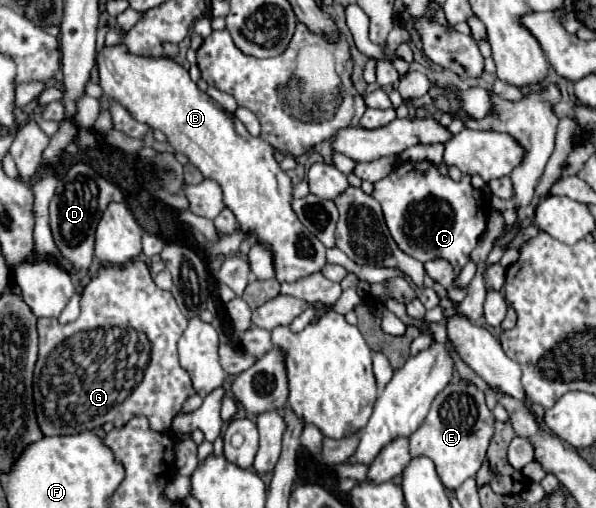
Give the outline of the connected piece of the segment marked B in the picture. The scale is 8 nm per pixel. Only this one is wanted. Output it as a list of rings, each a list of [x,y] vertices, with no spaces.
[[[119,43],[113,47],[103,45],[103,49],[97,53],[97,71],[99,71],[99,83],[105,91],[105,95],[113,101],[119,101],[137,121],[149,125],[151,129],[159,129],[165,133],[169,145],[175,151],[181,151],[187,155],[187,159],[203,173],[203,177],[213,179],[223,189],[223,203],[235,213],[239,227],[243,231],[253,231],[257,241],[269,243],[275,253],[275,279],[279,283],[283,281],[297,281],[301,277],[307,277],[315,271],[321,271],[325,261],[325,247],[323,243],[307,231],[301,221],[297,219],[295,211],[291,209],[291,179],[287,173],[281,171],[279,163],[275,161],[275,147],[261,137],[251,137],[245,125],[233,115],[227,113],[219,103],[215,103],[207,93],[201,93],[197,89],[197,83],[191,81],[189,71],[175,63],[171,57],[143,57],[133,55],[129,49]]]

